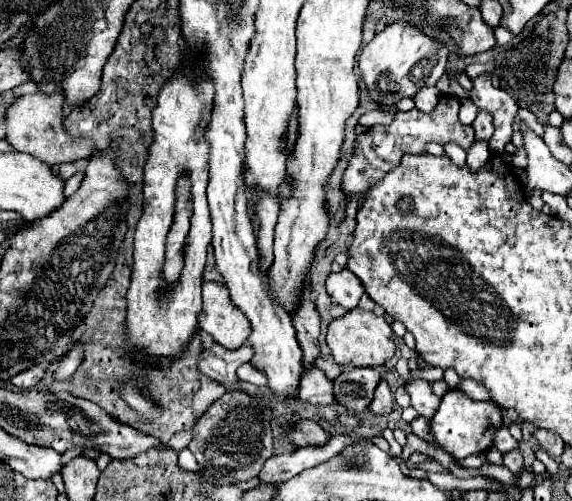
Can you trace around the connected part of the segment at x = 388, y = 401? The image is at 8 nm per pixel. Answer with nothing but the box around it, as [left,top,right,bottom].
[370,382,394,414]

